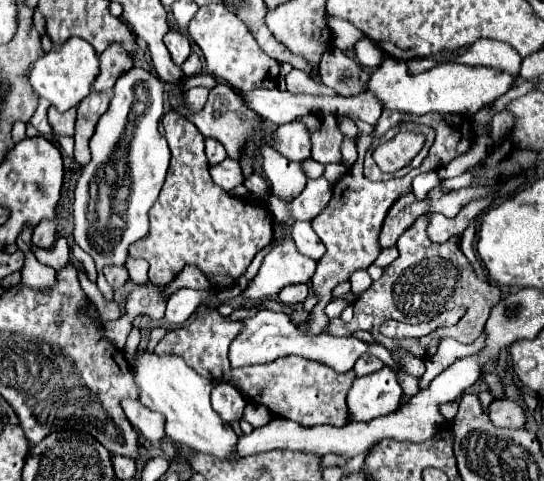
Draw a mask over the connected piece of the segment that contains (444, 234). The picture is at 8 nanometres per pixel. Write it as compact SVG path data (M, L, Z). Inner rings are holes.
M484 197L484 199L478 199L478 201L470 201L454 219L448 219L440 213L434 213L430 217L430 225L428 225L428 231L430 231L430 239L434 243L444 243L448 241L450 237L454 235L460 235L464 233L464 229L468 227L468 223L478 215L482 213L490 203L492 203L494 197Z

